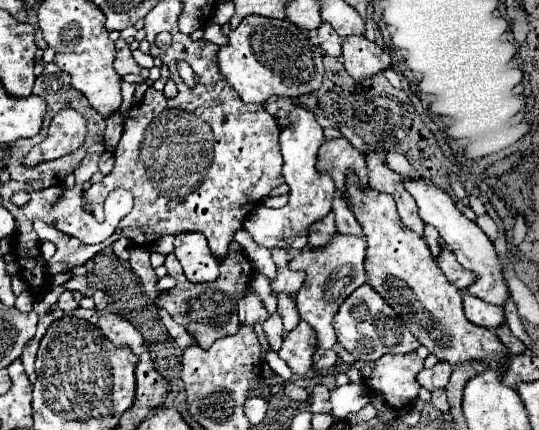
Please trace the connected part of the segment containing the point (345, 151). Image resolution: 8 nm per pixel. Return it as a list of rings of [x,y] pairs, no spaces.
[[[329,138],[321,144],[319,148],[319,162],[317,162],[321,172],[331,174],[335,186],[345,192],[345,174],[351,168],[359,180],[361,186],[367,186],[367,166],[365,166],[365,156],[345,138]]]

